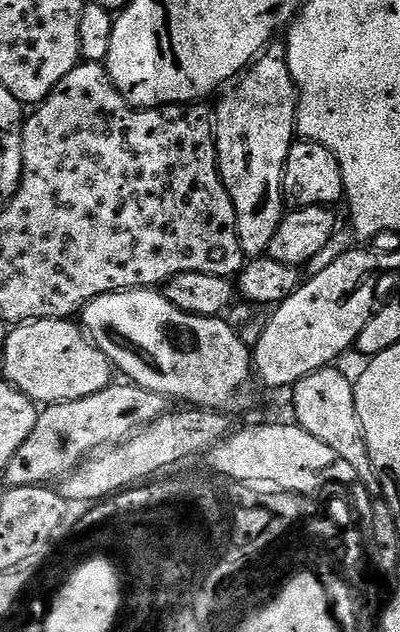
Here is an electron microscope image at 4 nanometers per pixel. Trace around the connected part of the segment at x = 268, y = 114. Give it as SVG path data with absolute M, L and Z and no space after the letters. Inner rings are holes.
M283 45L271 47L270 52L256 59L254 65L227 91L228 95L221 100L216 106L216 114L214 110L214 133L216 135L216 160L220 164L220 175L224 181L224 187L228 190L230 200L234 204L234 212L236 213L236 231L240 237L240 247L244 253L245 259L262 258L267 255L270 248L270 240L274 240L274 232L278 232L278 224L284 219L286 213L286 199L284 197L284 165L288 159L288 153L294 141L296 134L296 103L298 95L296 93L296 82L292 78L292 73L288 67L284 57L286 54Z

